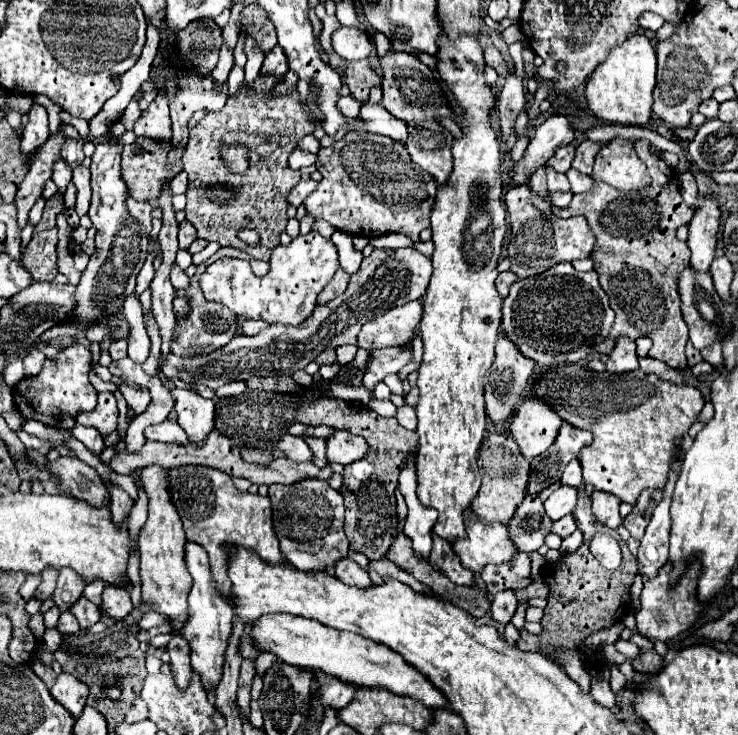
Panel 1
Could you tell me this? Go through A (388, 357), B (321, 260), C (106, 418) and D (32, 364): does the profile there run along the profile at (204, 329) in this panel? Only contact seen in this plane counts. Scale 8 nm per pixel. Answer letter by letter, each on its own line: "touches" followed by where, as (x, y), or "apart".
A: apart
B: touches (235, 258)
C: apart
D: apart

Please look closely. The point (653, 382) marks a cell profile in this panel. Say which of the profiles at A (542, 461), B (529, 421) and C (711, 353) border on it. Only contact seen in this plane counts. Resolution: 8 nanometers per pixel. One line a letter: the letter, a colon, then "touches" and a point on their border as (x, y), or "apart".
A: touches (581, 429)
B: touches (548, 405)
C: apart

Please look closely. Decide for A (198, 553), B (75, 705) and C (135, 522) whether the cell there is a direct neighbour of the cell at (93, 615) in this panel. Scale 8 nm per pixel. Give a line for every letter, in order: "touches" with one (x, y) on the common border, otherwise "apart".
A: apart
B: apart
C: apart

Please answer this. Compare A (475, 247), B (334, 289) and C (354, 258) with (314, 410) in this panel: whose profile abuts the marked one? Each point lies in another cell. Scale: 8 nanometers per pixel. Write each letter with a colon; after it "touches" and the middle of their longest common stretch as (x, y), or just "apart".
A: touches (418, 439)
B: apart
C: apart

